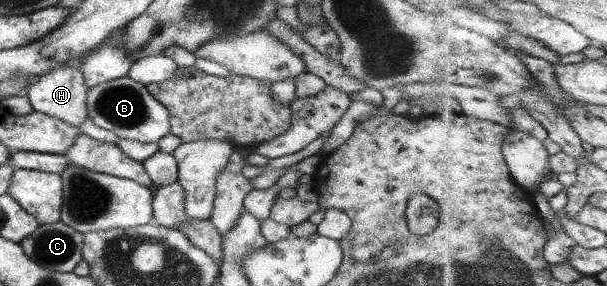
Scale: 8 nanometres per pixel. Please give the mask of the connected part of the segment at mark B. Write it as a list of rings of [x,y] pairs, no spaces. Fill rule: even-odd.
[[[127,75],[111,81],[101,82],[86,91],[87,116],[94,126],[109,130],[117,138],[157,143],[169,133],[169,114],[142,84],[130,80]]]

